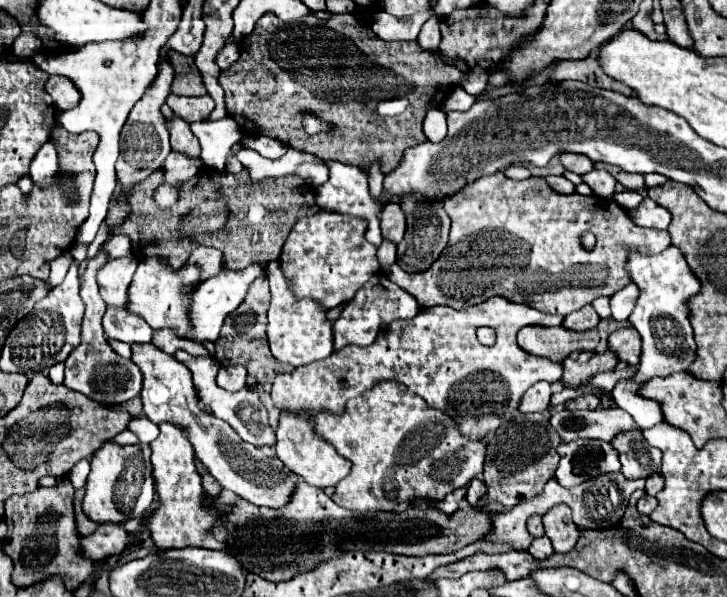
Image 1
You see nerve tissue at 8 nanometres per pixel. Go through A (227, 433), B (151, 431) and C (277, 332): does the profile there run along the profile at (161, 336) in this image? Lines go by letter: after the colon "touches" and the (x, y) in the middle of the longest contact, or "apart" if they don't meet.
A: touches (162, 349)
B: apart
C: apart

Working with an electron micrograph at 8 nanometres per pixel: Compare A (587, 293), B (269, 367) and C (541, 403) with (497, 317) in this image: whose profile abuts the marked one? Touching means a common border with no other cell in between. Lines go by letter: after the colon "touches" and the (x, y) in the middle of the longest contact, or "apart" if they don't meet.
A: touches (495, 296)
B: touches (279, 374)
C: touches (528, 388)

